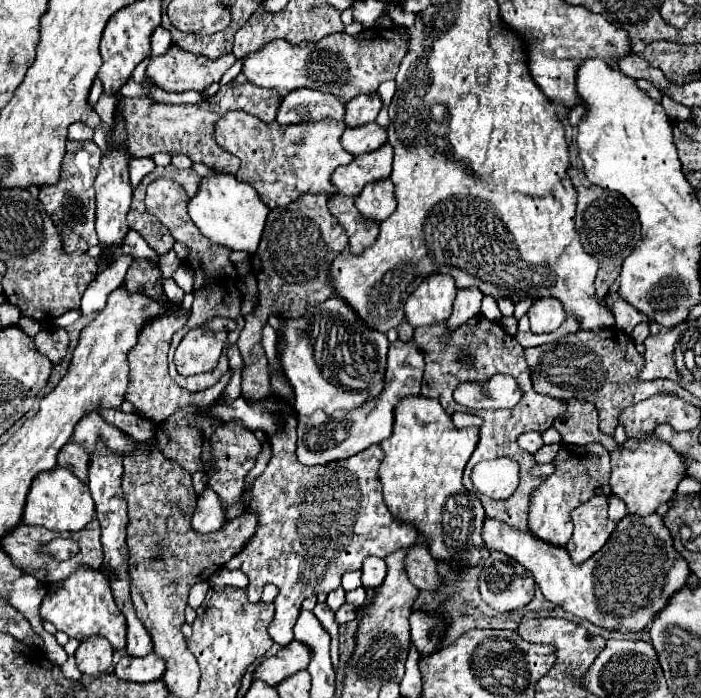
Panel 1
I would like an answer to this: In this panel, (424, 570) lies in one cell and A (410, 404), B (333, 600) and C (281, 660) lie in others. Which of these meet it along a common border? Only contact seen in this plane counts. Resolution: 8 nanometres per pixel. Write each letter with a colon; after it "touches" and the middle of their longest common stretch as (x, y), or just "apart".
A: touches (431, 555)
B: apart
C: apart

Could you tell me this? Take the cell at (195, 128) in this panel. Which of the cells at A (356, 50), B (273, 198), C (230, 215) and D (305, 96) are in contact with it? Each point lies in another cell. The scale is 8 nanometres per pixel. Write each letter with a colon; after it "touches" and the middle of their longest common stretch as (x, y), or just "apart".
A: touches (266, 87)
B: touches (225, 147)
C: touches (224, 172)
D: touches (277, 109)

